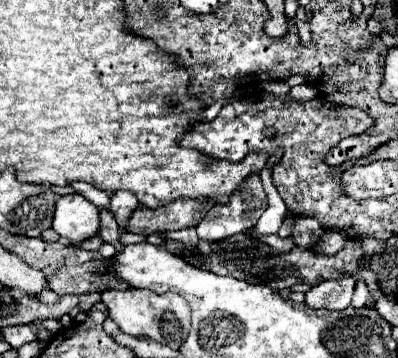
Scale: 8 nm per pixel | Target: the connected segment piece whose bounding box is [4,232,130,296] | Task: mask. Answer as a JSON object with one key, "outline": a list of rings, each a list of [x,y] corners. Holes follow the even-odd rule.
{"outline":[[[4,232],[4,248],[16,256],[20,256],[28,266],[42,270],[50,290],[54,290],[56,294],[64,296],[64,294],[86,294],[86,292],[104,292],[108,288],[116,288],[116,290],[126,290],[130,288],[126,282],[122,284],[110,264],[108,258],[102,258],[98,252],[86,252],[80,250],[76,246],[62,246],[60,242],[56,244],[46,244],[42,242],[42,238],[26,238],[26,236],[14,236]],[[60,268],[56,274],[54,270]]]}

